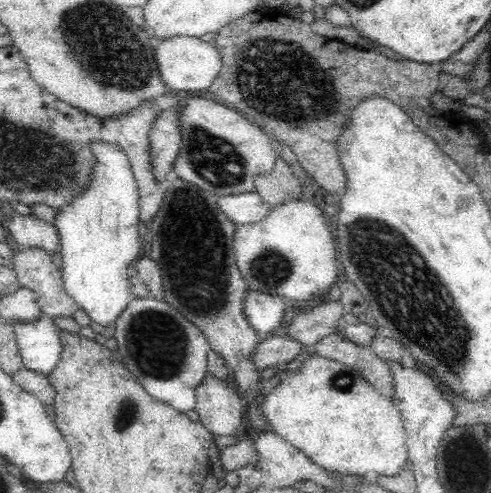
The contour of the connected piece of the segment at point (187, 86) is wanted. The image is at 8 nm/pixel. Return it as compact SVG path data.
M173 36L167 39L153 37L154 57L160 70L160 79L166 84L170 93L180 91L206 91L214 84L214 78L222 70L220 51L210 42L205 42L198 37Z

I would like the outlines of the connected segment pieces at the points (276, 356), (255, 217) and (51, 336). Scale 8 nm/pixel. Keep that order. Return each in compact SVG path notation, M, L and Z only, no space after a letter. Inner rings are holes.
M286 336L262 337L260 343L253 348L253 362L256 370L264 370L270 366L282 366L294 360L304 346L297 340L292 340Z
M255 191L220 196L218 206L236 225L260 222L271 211L270 205L266 204Z
M41 313L36 322L16 322L13 326L23 367L48 375L58 364L63 349L60 330L52 317Z

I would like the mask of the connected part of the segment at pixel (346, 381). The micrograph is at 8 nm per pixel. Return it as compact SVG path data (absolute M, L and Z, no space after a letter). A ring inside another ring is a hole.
M318 356L310 357L293 373L281 378L271 391L262 392L261 397L260 407L271 428L324 470L343 476L394 476L407 462L406 431L401 414L392 400L382 396L351 366Z

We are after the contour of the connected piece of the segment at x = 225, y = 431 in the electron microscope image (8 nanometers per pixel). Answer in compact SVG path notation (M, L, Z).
M207 373L195 390L199 423L217 436L235 435L242 422L242 398L232 382Z

